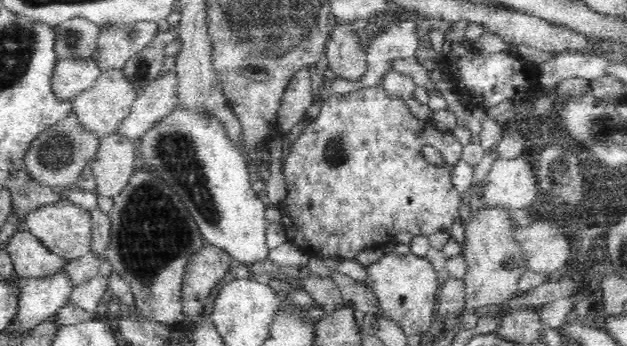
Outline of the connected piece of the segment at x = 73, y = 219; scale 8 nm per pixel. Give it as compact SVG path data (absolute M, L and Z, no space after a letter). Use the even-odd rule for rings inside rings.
M70 197L37 207L24 216L22 225L32 231L57 256L66 262L84 256L92 251L91 212L86 207L72 201Z

